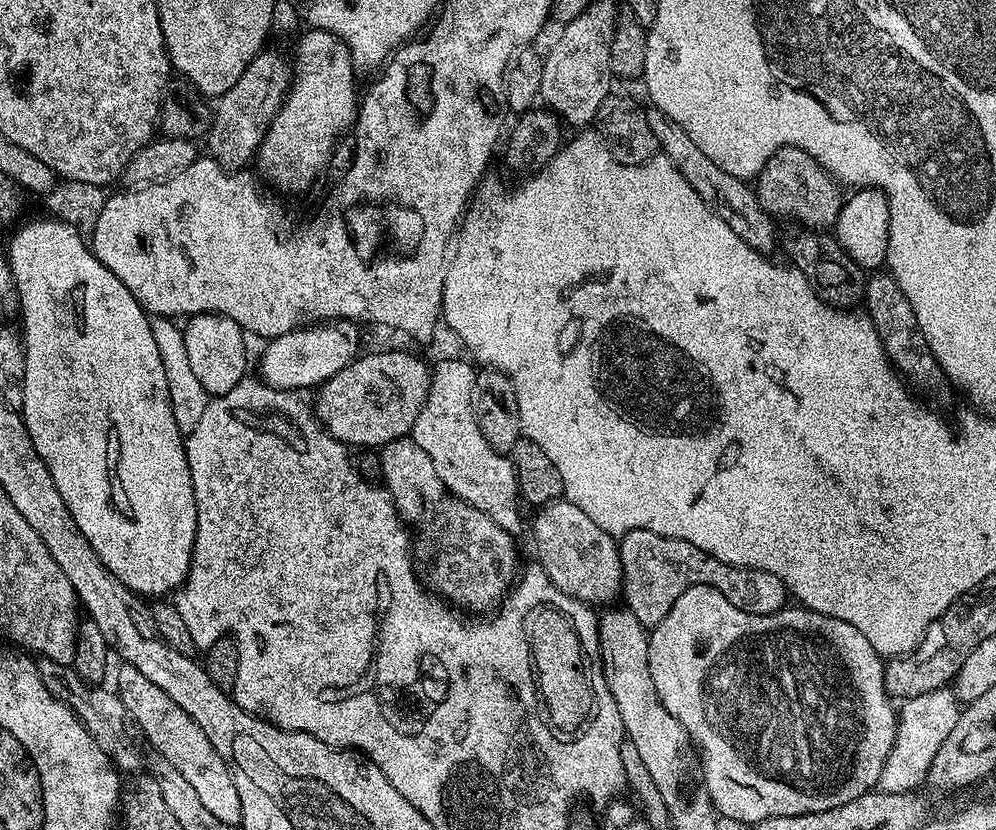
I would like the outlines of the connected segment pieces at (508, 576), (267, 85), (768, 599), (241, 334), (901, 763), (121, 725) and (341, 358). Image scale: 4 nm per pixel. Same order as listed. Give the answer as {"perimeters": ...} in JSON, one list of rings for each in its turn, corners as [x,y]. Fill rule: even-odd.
{"perimeters":[[[[405,438],[385,444],[379,449],[379,454],[382,480],[396,503],[396,510],[400,513],[401,520],[414,533],[415,539],[416,536],[420,539],[425,554],[432,559],[433,586],[431,587],[435,595],[457,609],[465,608],[460,610],[468,614],[488,614],[498,609],[512,586],[516,584],[518,573],[522,568],[520,556],[516,553],[517,537],[502,526],[498,526],[494,518],[490,518],[473,504],[467,504],[457,496],[453,496],[442,482],[438,470],[434,470],[434,462],[426,454],[426,450],[422,450],[422,446],[416,444],[415,439]]],[[[261,50],[246,66],[242,78],[226,90],[215,101],[216,112],[211,113],[210,127],[206,132],[211,159],[217,160],[225,170],[238,172],[244,164],[253,159],[260,150],[260,144],[268,127],[274,122],[278,110],[284,104],[284,98],[292,87],[293,65],[280,52]]],[[[630,530],[619,537],[620,561],[624,586],[622,600],[628,609],[645,626],[655,626],[670,614],[678,594],[695,584],[705,584],[718,590],[734,606],[746,610],[749,614],[774,614],[785,607],[786,589],[784,583],[774,574],[757,568],[735,568],[718,558],[706,555],[698,546],[682,542],[678,538],[666,538],[650,530]]],[[[204,312],[200,316],[191,317],[183,325],[182,331],[190,367],[193,368],[198,382],[202,382],[202,390],[206,390],[209,397],[226,394],[245,380],[247,372],[244,371],[248,368],[248,344],[244,341],[246,333],[238,326],[238,322],[225,316],[215,316],[213,312]]],[[[948,686],[903,701],[898,710],[894,746],[886,758],[886,766],[882,766],[879,791],[898,794],[919,789],[919,784],[927,781],[930,762],[934,762],[942,742],[946,742],[946,734],[954,730],[961,711],[961,701],[956,699],[955,691]]],[[[37,659],[36,669],[42,678],[42,686],[46,686],[46,690],[50,690],[54,698],[58,698],[58,702],[65,704],[80,719],[82,726],[86,726],[90,738],[94,738],[98,750],[102,750],[102,754],[110,757],[121,773],[136,774],[141,771],[142,752],[140,756],[139,750],[132,745],[132,736],[128,733],[128,728],[130,729],[128,711],[124,709],[120,697],[111,687],[82,682],[82,678],[78,678],[78,674],[71,666],[53,660]]],[[[345,320],[316,322],[311,326],[301,326],[292,332],[271,337],[260,356],[260,376],[263,383],[271,388],[281,388],[284,392],[315,389],[325,384],[338,370],[350,366],[361,355],[359,323]]]]}

